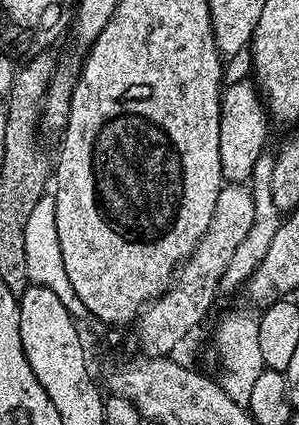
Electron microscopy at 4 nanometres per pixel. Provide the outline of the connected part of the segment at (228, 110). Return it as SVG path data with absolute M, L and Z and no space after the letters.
M251 80L236 81L223 90L218 123L218 152L222 158L222 175L228 183L248 183L258 157L265 153L270 118L260 96L260 90Z

